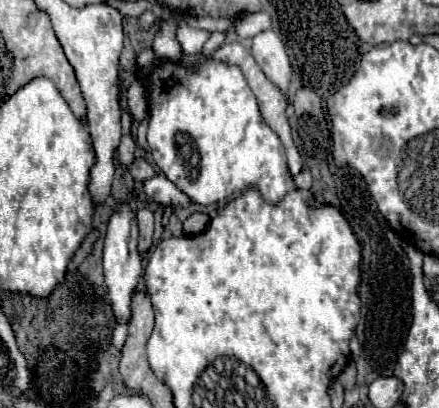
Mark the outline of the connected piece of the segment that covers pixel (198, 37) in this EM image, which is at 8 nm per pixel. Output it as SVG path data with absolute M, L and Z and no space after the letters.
M181 24L177 30L177 40L183 48L183 54L199 54L203 44L209 40L209 36L211 32L195 30L195 28L189 28L187 24Z

